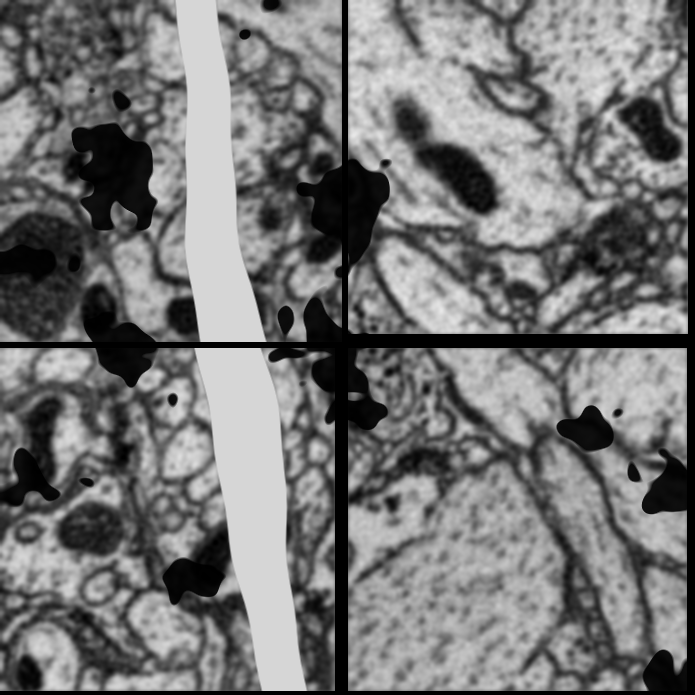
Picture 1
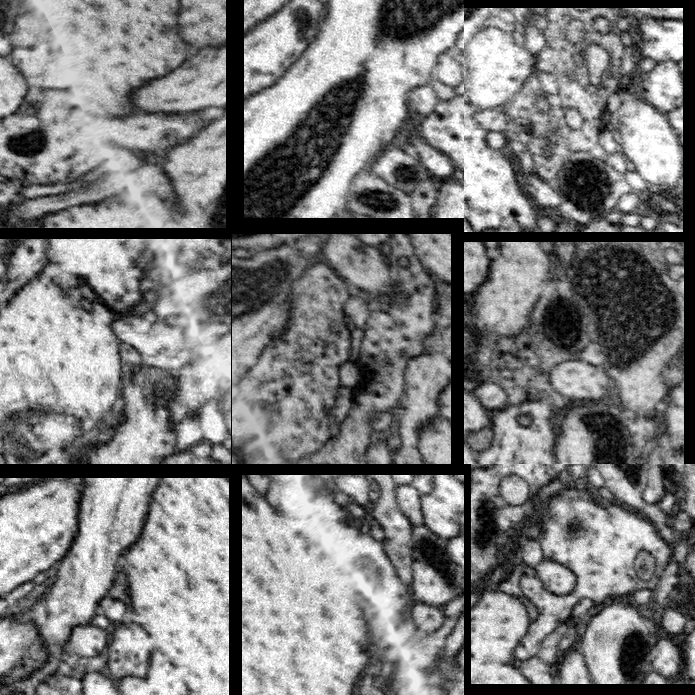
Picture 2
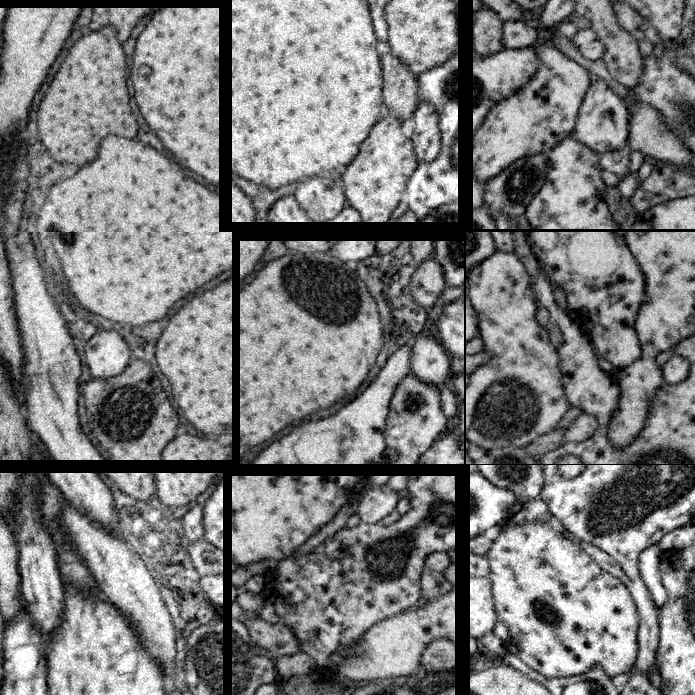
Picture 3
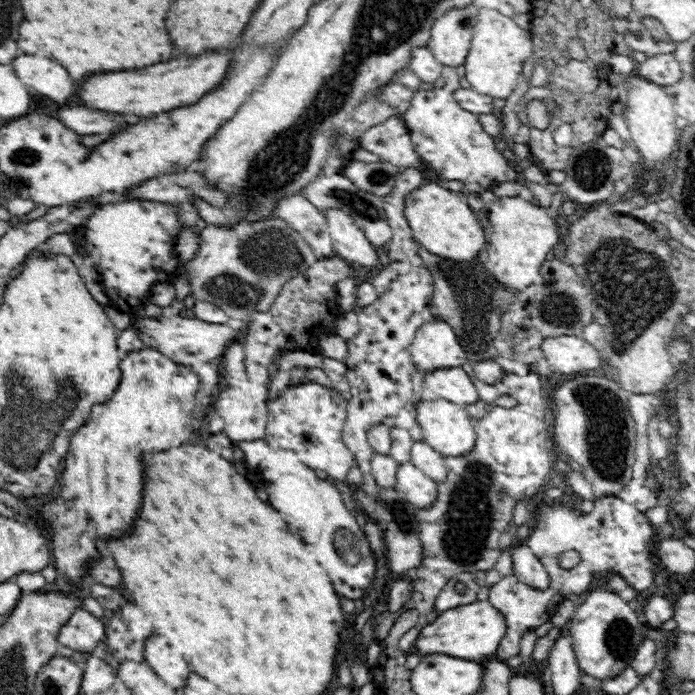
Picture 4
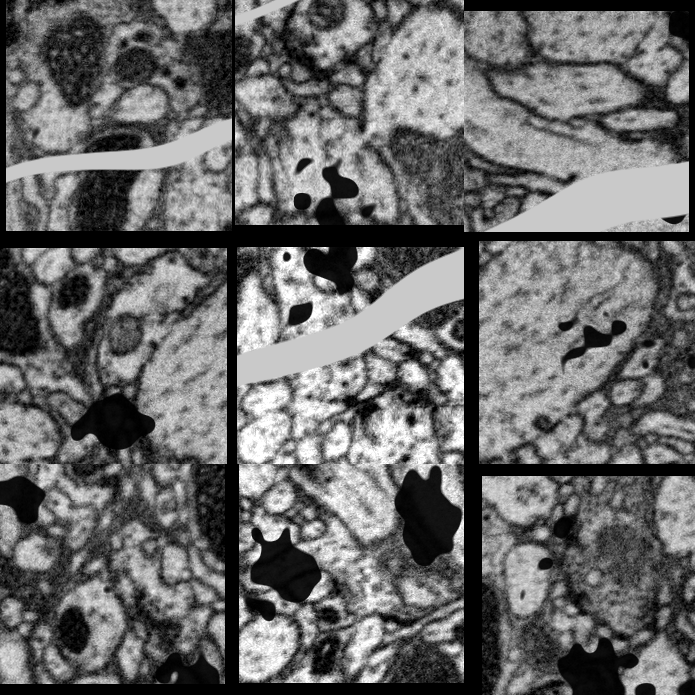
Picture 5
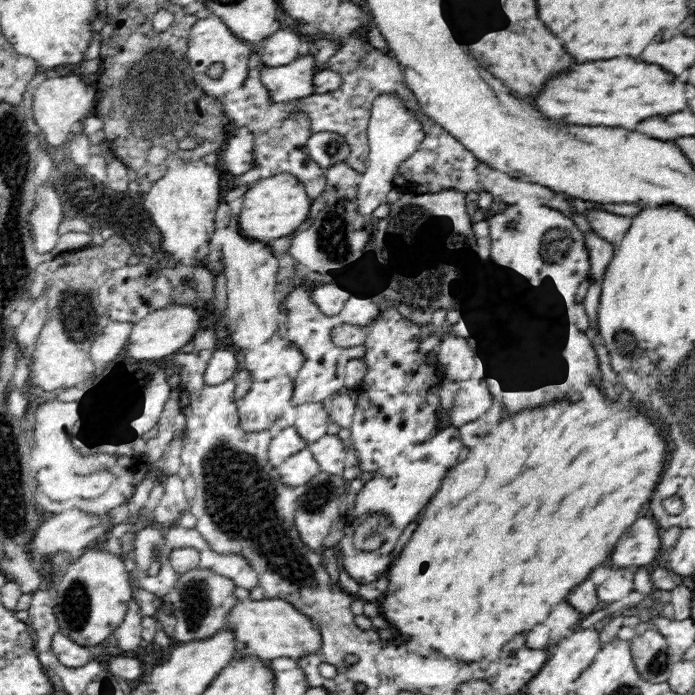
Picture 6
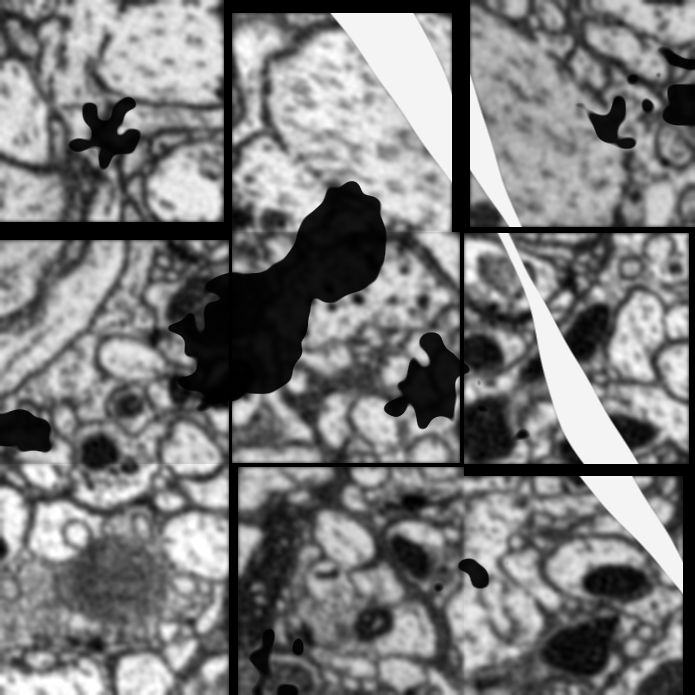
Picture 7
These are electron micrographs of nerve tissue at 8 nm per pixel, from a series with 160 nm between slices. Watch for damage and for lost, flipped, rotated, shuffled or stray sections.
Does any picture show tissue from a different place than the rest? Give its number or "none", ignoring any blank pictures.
3

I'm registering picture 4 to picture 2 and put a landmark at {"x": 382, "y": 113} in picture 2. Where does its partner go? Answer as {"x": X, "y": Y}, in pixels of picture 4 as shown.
{"x": 365, "y": 118}

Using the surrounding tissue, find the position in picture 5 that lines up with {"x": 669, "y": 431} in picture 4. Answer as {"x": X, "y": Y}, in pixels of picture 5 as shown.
{"x": 31, "y": 202}

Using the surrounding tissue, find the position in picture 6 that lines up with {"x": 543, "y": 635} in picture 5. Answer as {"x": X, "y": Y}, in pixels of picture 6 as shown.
{"x": 67, "y": 176}

